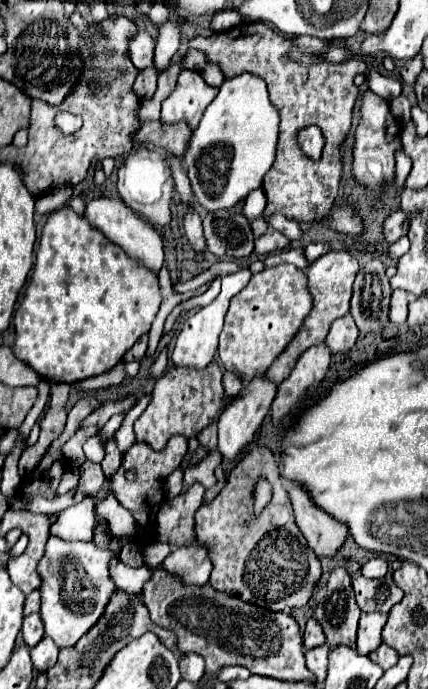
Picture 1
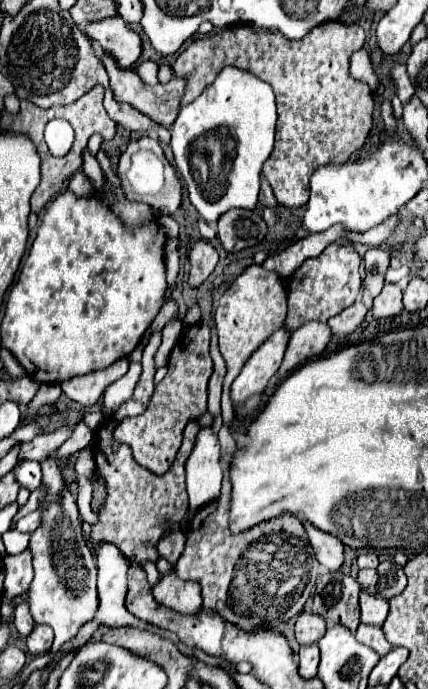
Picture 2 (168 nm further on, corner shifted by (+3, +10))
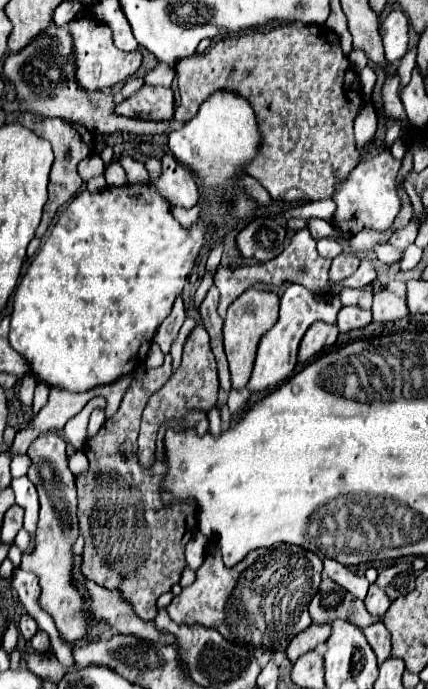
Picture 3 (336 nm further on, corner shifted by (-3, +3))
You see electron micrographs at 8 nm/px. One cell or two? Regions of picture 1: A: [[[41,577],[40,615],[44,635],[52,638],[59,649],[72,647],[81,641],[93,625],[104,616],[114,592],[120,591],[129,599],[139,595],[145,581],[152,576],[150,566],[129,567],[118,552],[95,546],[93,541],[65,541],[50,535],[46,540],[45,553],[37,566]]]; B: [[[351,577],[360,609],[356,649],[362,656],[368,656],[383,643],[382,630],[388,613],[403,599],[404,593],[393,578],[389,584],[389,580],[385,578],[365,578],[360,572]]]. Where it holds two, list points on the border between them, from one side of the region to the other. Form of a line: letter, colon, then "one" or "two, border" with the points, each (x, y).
A: two, border (117, 555), (108, 562), (109, 580), (116, 590)
B: two, border (360, 611), (381, 611), (387, 614)

